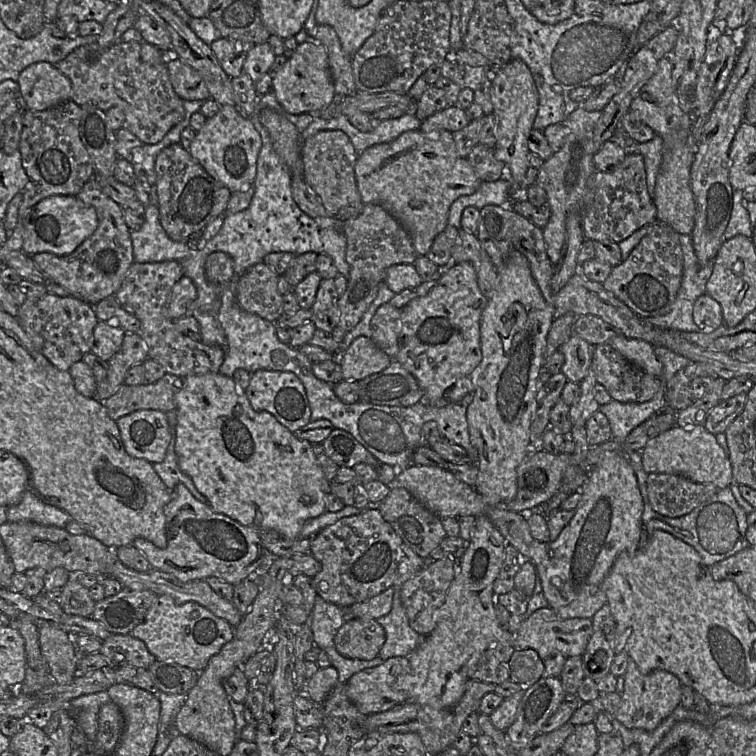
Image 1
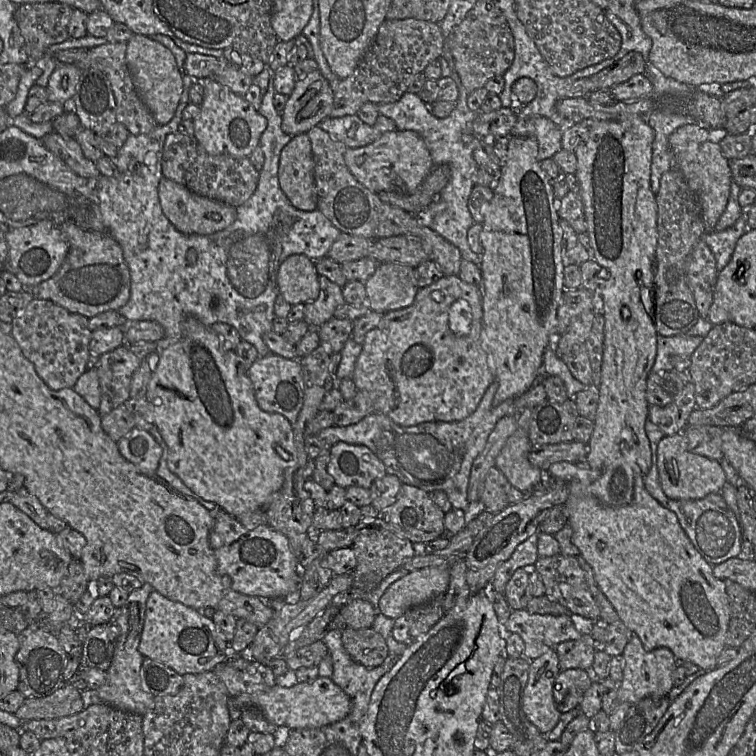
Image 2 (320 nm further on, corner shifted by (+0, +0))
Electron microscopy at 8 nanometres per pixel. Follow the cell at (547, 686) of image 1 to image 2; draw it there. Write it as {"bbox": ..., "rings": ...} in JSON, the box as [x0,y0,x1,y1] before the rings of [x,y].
{"bbox":[553,669,592,714],"rings":[[[581,669],[561,671],[553,686],[555,705],[561,714],[578,708],[585,691],[592,684],[592,673]]]}

